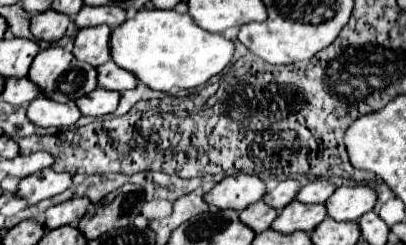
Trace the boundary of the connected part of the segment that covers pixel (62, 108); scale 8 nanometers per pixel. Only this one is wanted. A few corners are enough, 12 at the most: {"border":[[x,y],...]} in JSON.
{"border":[[39,94],[27,118],[41,128],[63,128],[81,116],[75,102]]}

